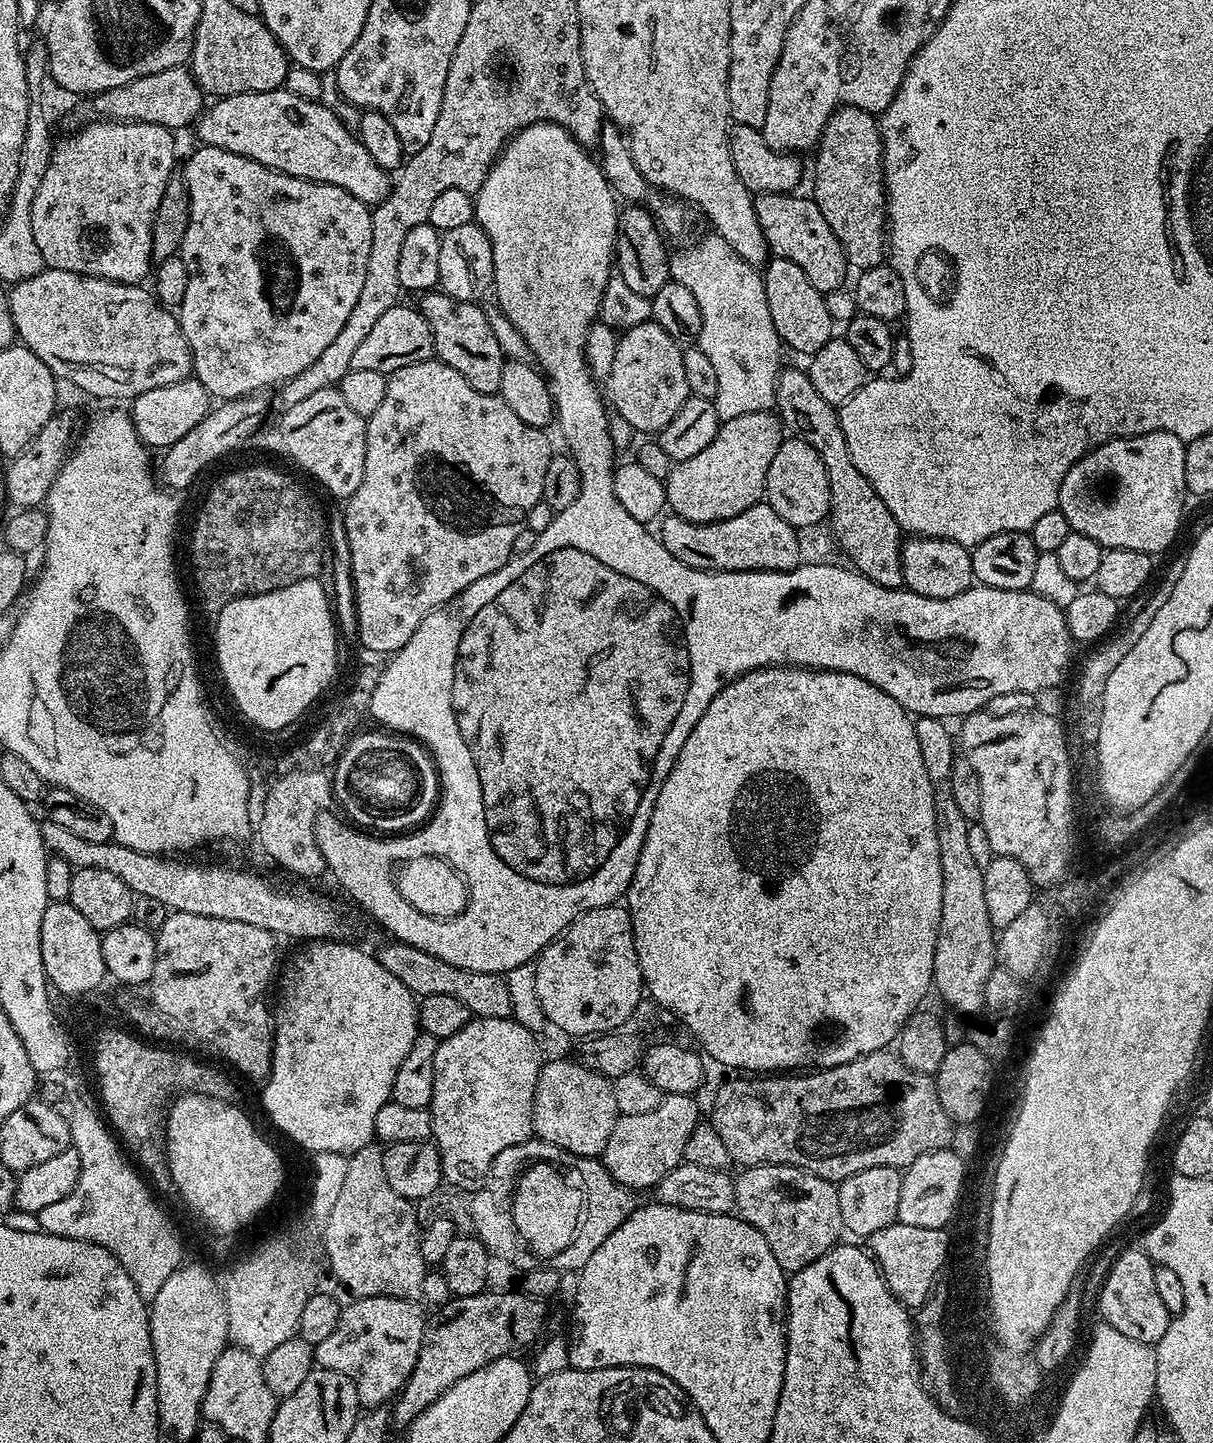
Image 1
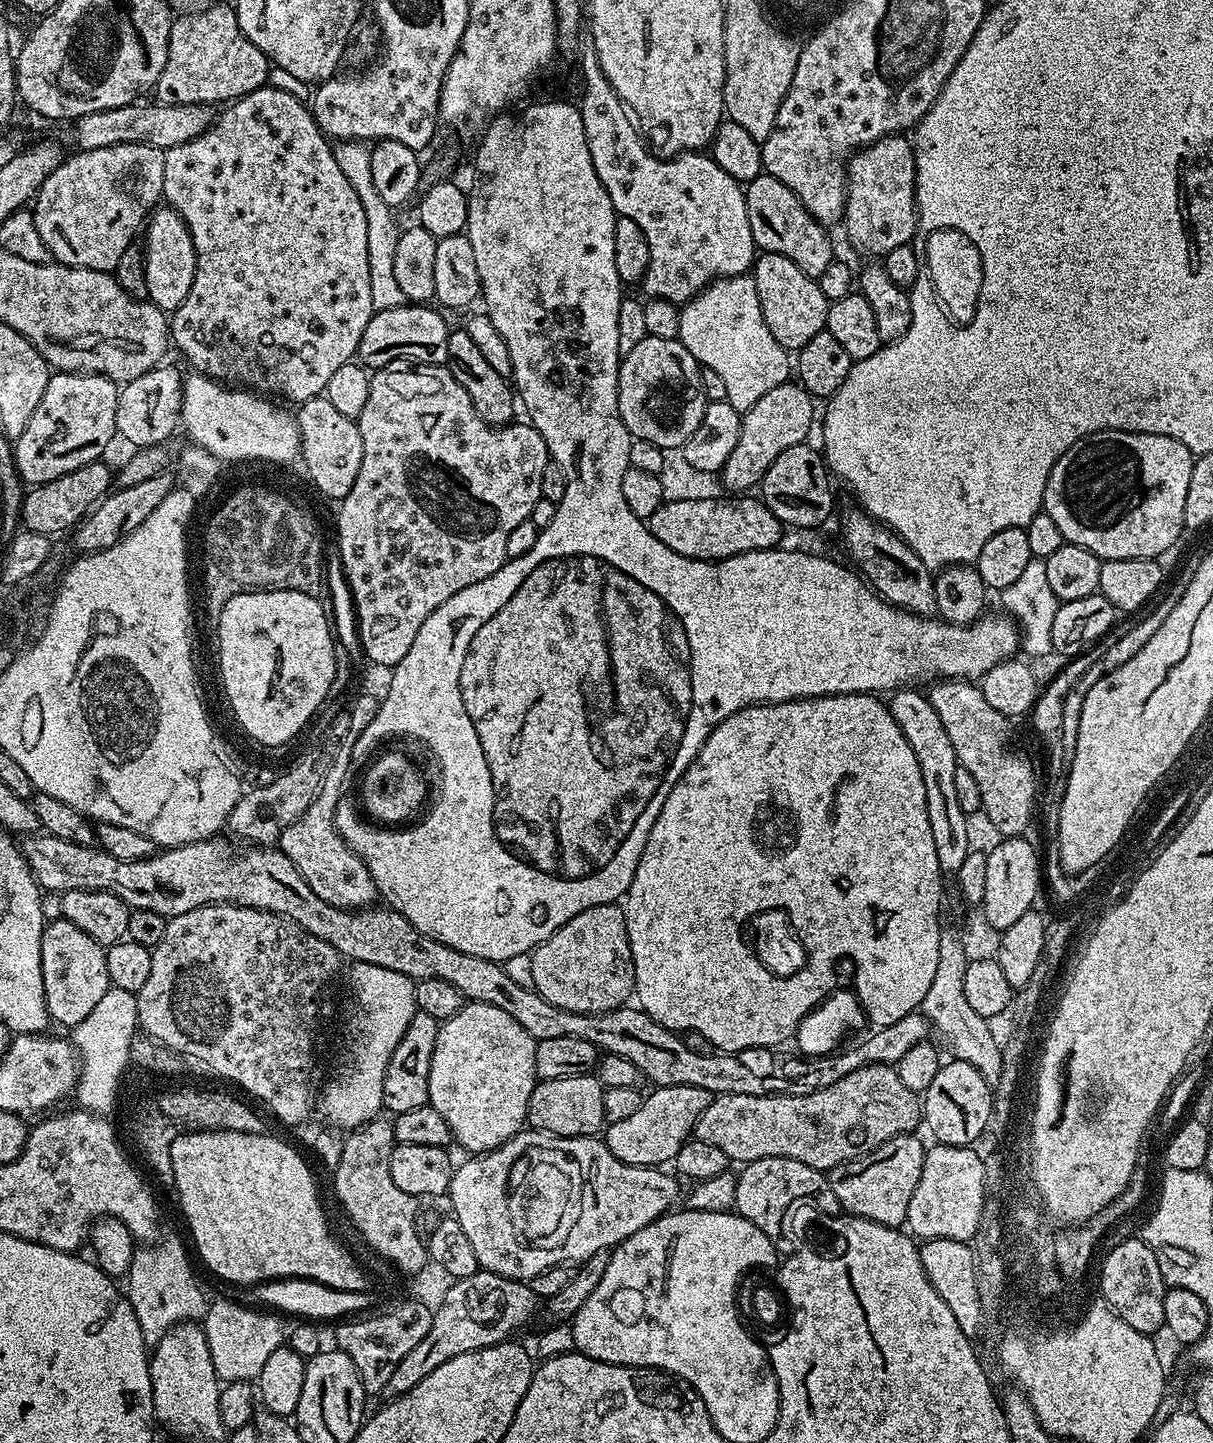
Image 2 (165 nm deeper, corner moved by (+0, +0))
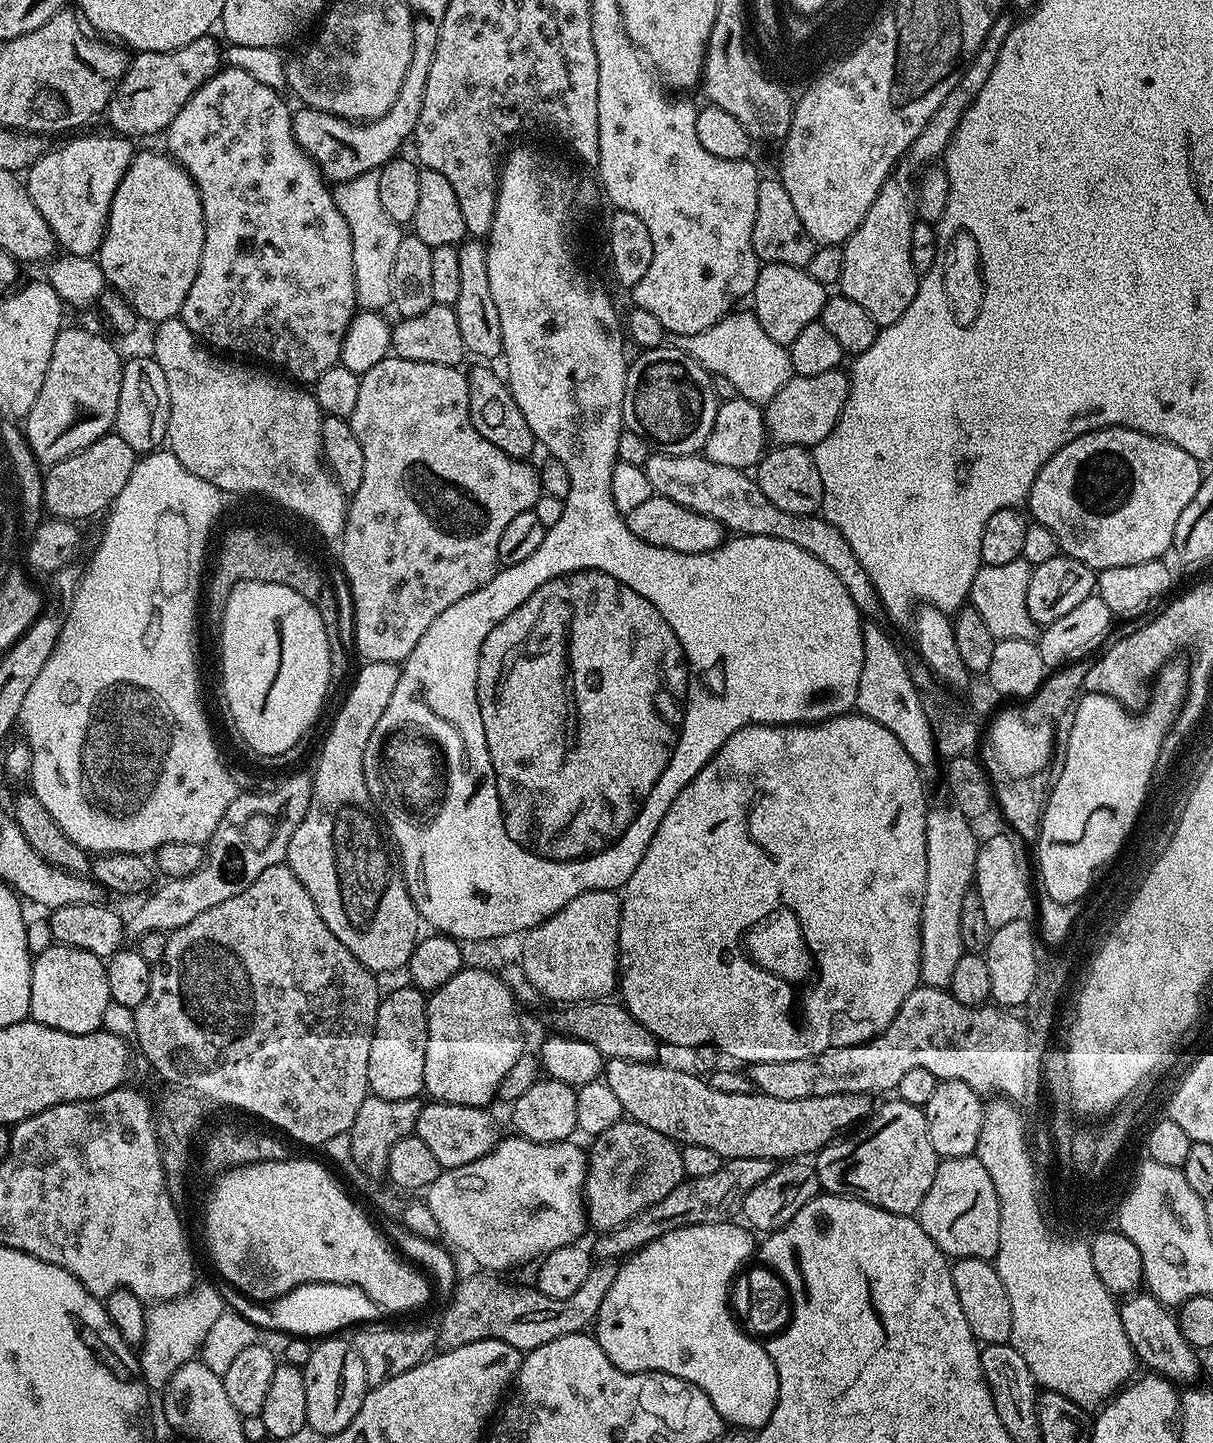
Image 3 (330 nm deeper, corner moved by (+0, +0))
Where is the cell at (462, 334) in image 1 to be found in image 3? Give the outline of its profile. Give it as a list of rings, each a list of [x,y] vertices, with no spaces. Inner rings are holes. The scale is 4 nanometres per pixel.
[[[477,363],[477,368],[467,369],[468,393],[470,394],[470,422],[474,422],[474,430],[486,438],[486,442],[494,442],[498,450],[502,450],[515,460],[527,461],[532,451],[537,451],[538,441],[530,430],[530,422],[522,418],[522,410],[518,410],[518,402],[514,402],[512,390],[505,377],[500,376],[487,363]]]

